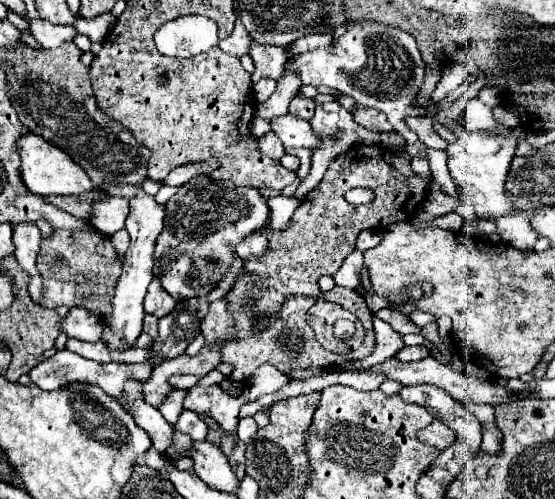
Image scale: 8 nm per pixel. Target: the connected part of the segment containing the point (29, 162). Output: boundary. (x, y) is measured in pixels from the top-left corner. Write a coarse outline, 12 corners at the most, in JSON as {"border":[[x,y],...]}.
{"border":[[43,137],[17,139],[21,181],[37,195],[93,191],[85,171]]}

